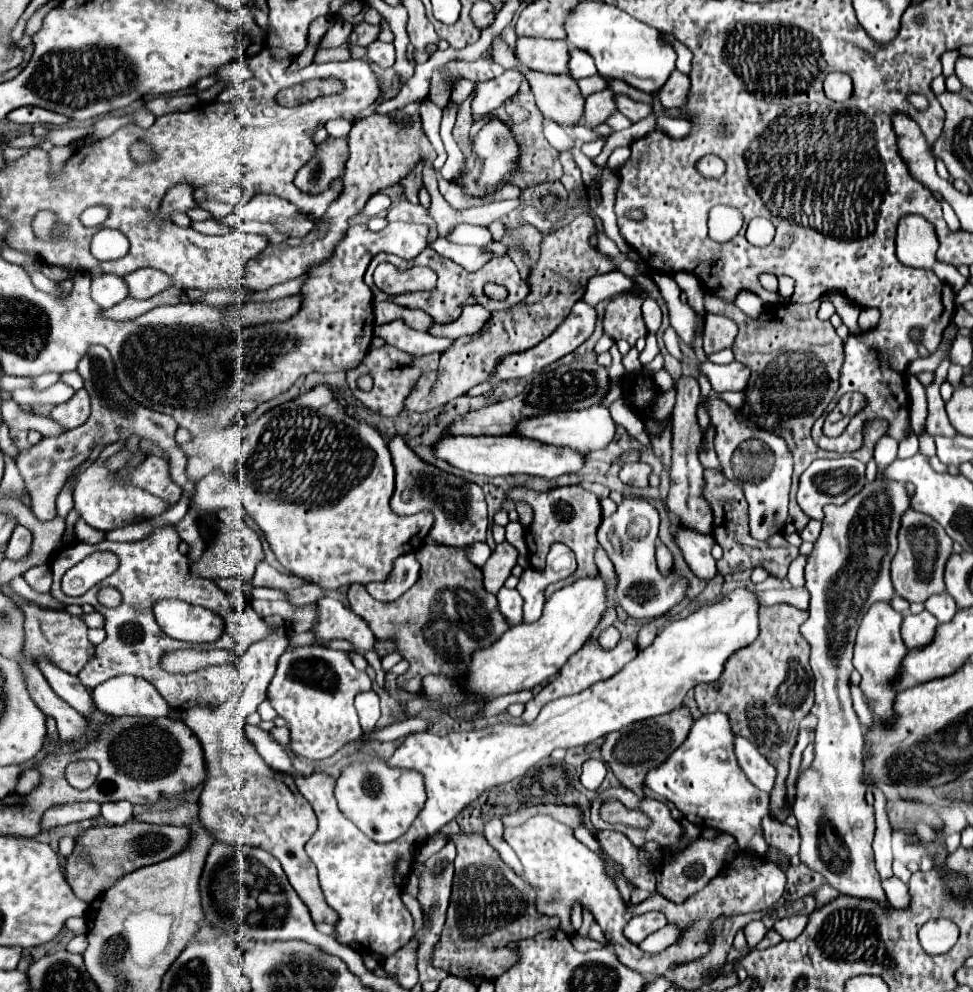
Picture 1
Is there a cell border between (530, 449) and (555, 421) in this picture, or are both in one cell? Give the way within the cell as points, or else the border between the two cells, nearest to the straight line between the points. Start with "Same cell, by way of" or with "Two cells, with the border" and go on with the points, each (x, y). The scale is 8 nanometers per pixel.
Two cells, with the border (511, 435), (538, 440), (538, 442), (543, 442), (550, 446), (571, 448), (582, 453), (585, 457)

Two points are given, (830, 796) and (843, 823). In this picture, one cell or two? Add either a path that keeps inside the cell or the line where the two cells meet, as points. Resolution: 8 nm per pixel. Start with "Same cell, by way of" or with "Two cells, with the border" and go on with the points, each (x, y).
Same cell, by way of (832, 810)

